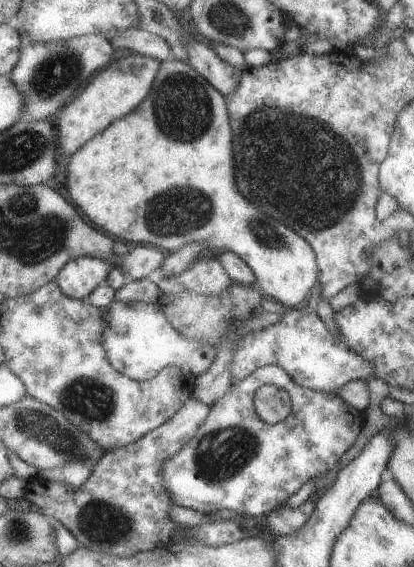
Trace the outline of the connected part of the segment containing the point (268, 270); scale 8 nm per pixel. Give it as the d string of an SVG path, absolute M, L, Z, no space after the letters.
M172 59L161 62L144 101L69 156L65 167L65 191L73 206L97 229L123 243L141 243L169 254L185 243L197 241L205 248L235 253L253 275L251 287L275 302L279 310L305 304L311 287L318 281L310 246L285 225L261 215L257 207L237 193L224 97L186 62Z

